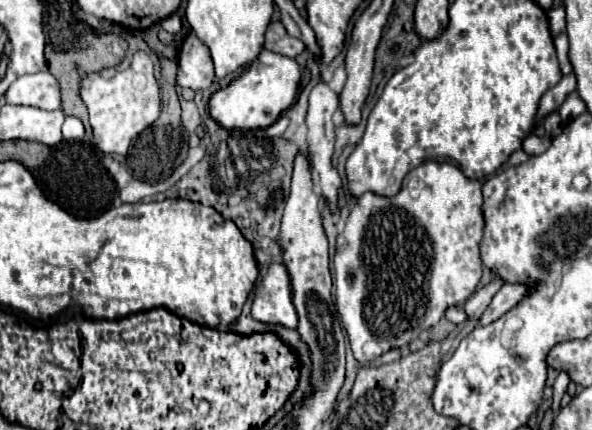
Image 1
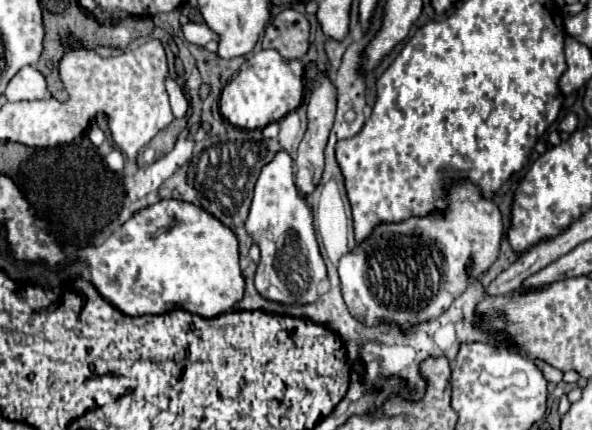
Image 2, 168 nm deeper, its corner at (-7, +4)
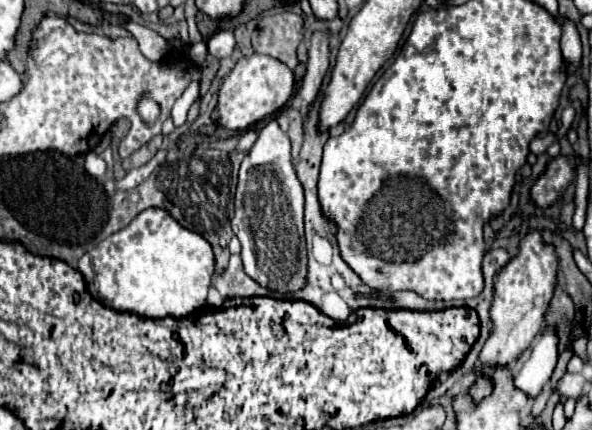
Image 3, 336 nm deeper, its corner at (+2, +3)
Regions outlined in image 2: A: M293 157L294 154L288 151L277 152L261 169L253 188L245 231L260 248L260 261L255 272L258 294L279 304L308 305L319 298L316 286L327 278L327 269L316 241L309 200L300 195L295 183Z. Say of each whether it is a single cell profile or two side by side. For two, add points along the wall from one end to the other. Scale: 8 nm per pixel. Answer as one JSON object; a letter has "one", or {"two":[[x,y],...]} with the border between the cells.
{"A":"one"}

